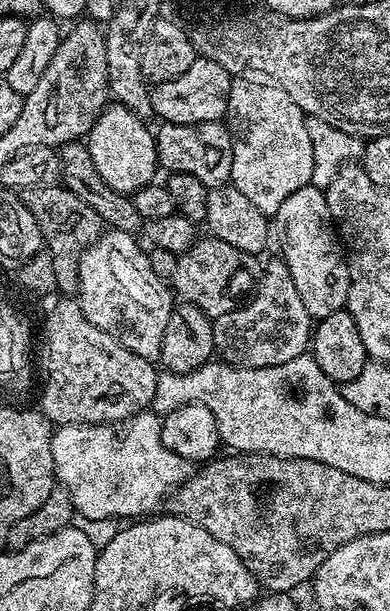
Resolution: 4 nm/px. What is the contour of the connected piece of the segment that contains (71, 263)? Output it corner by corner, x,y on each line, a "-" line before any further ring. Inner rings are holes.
64,184
37,185
33,189
24,190
25,206
35,215
35,219
41,222
41,236
48,239
47,250
54,259
55,279
57,289
62,294
73,295
77,293
79,275
77,263
79,255
84,253
89,246
94,245
100,239
103,232
103,222
95,210
88,203
73,194
-
53,221
57,221
57,234
49,241
53,233

